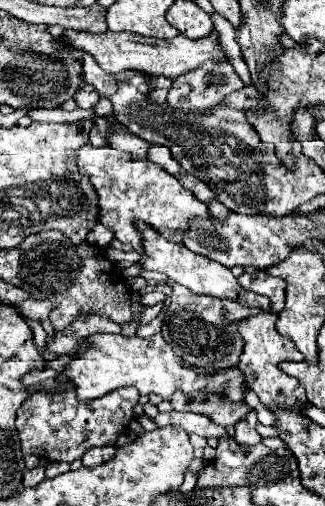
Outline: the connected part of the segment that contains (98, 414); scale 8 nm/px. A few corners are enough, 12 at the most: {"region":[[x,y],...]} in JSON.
{"region":[[70,384],[26,398],[24,454],[72,462],[114,446],[138,390],[78,402]]}

